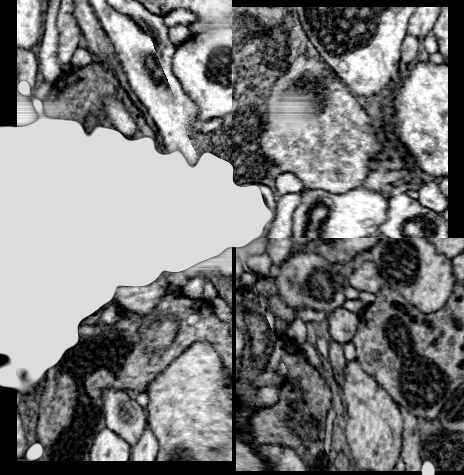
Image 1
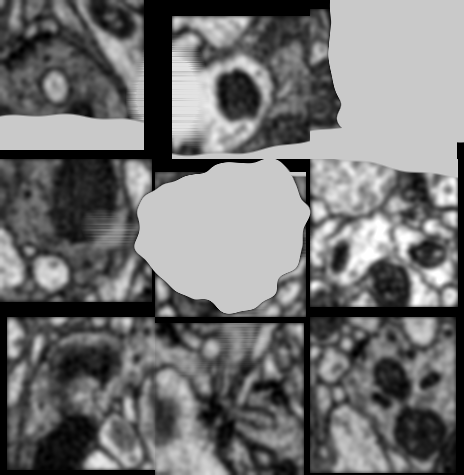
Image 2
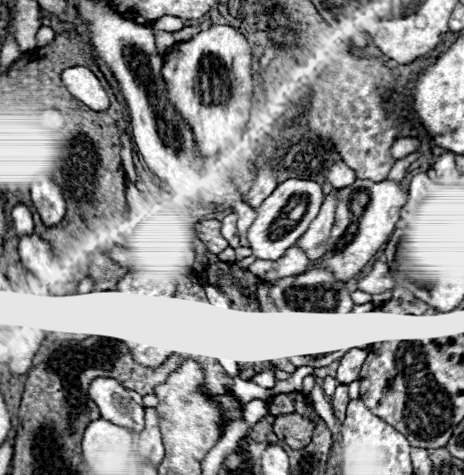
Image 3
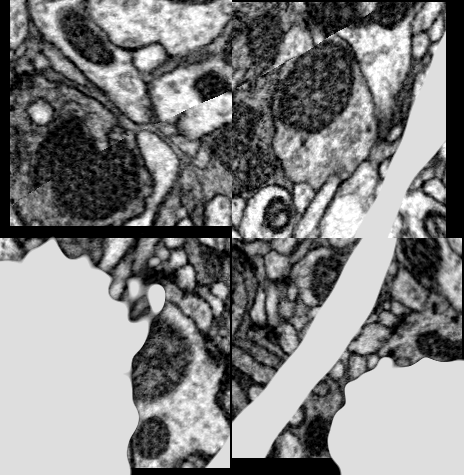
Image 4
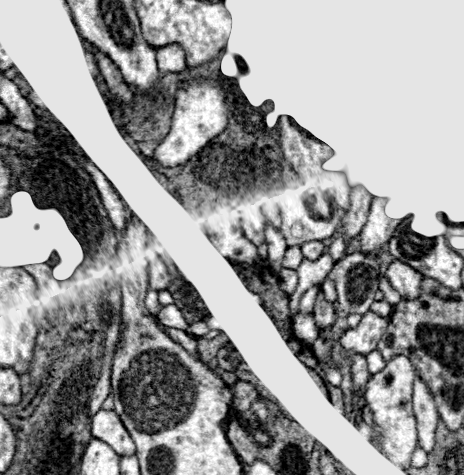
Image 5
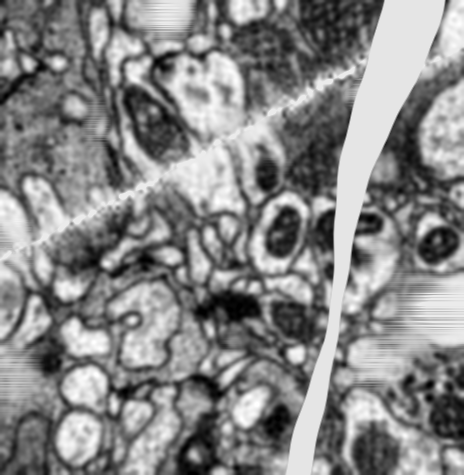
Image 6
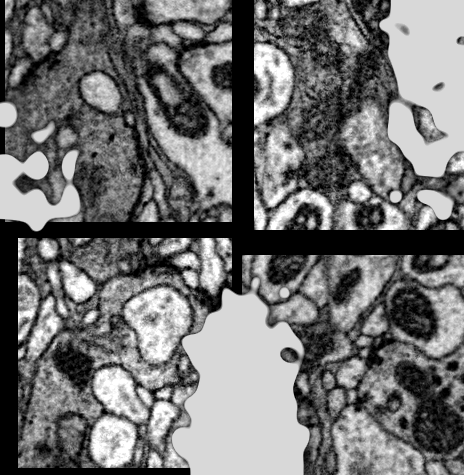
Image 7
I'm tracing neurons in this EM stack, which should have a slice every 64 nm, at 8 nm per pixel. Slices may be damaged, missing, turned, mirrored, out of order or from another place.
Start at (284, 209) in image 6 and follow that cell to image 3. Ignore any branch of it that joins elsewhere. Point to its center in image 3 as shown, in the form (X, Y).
(273, 232)

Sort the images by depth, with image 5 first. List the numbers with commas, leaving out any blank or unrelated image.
5, 4, 2, 1, 3, 7, 6

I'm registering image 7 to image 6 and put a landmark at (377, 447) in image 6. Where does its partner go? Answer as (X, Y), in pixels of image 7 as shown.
(365, 467)

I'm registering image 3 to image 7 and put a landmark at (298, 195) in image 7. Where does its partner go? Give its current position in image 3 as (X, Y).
(286, 186)

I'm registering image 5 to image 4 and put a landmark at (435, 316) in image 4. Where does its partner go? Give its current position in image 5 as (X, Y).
(427, 303)

